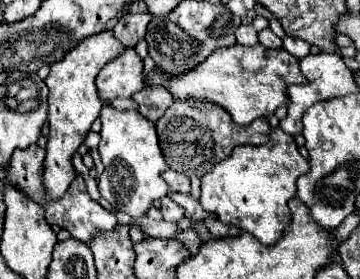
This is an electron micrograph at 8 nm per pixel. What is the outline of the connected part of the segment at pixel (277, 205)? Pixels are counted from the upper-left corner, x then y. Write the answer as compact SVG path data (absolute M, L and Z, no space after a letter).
M279 127L271 129L269 141L263 145L239 145L237 149L233 149L231 157L227 157L225 161L221 161L221 165L215 165L203 179L201 179L201 205L205 211L215 213L217 219L221 219L225 225L233 225L249 235L253 235L257 241L261 241L263 245L273 245L281 235L283 229L289 225L289 199L295 197L295 183L299 179L299 175L309 173L309 163L307 159L301 157L297 143L293 139L293 135L287 135L285 131L281 131Z

